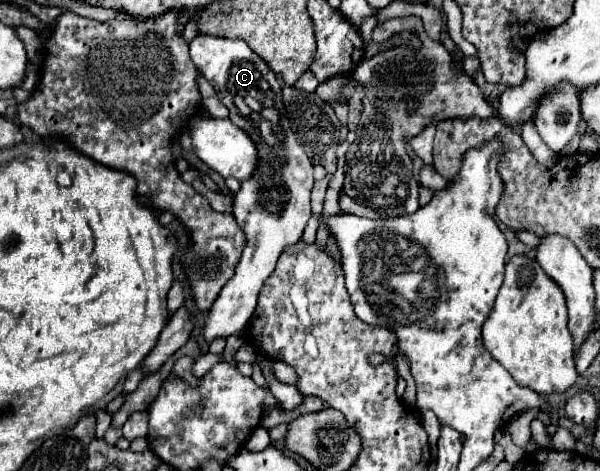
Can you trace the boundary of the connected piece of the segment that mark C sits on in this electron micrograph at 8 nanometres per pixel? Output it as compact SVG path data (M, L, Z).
M199 34L189 44L189 54L191 54L191 60L197 66L199 74L211 82L219 100L229 110L229 120L233 124L237 124L241 130L245 130L249 134L249 138L253 138L253 142L257 146L257 154L259 154L257 174L251 174L245 182L241 182L239 192L233 196L233 214L247 236L247 244L245 244L243 256L235 268L235 276L225 284L219 298L213 302L209 316L205 320L205 326L201 330L205 342L213 342L215 338L227 338L227 336L243 330L247 326L247 322L251 320L255 306L257 306L259 290L261 290L263 282L269 278L269 274L275 270L279 254L283 252L285 246L299 242L303 236L305 224L309 220L311 188L313 188L315 180L313 180L313 164L311 164L309 156L305 154L303 146L297 142L297 138L289 126L289 118L285 118L285 106L281 100L281 84L279 84L275 72L271 72L271 68L243 40L227 40L227 38Z

